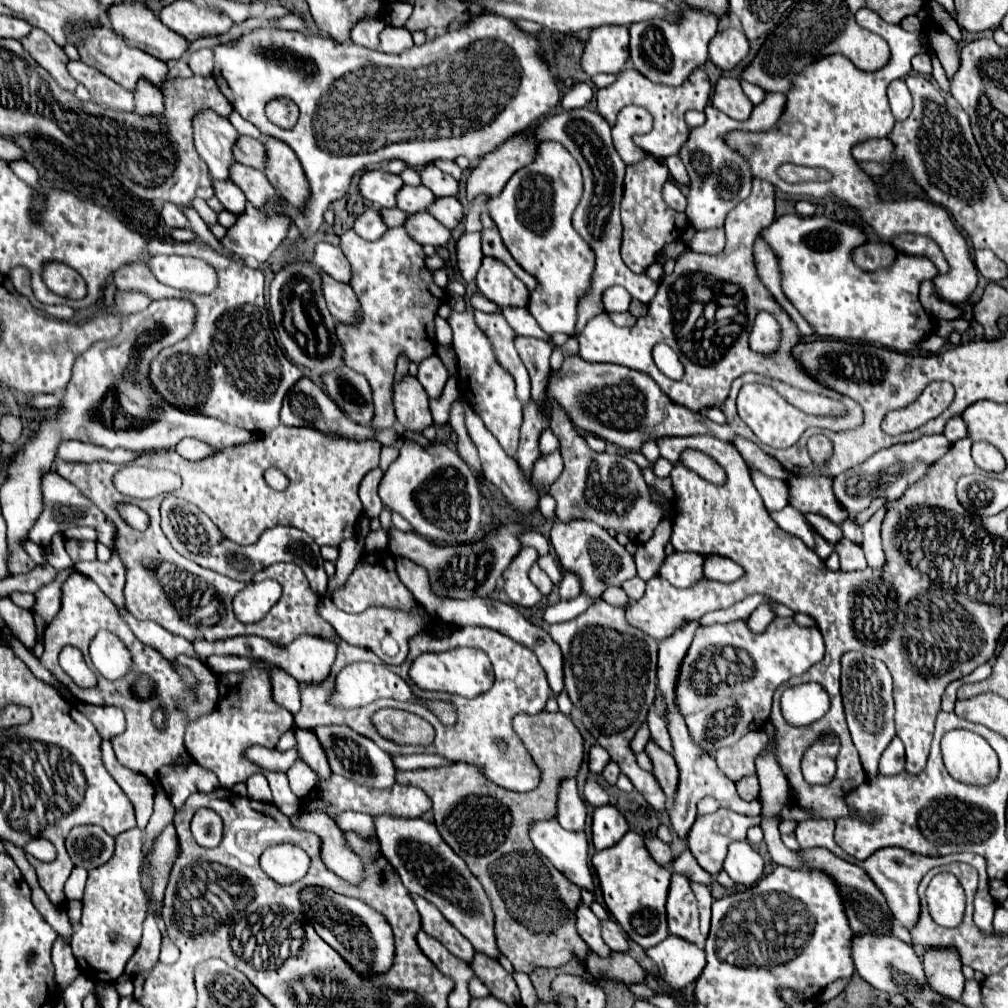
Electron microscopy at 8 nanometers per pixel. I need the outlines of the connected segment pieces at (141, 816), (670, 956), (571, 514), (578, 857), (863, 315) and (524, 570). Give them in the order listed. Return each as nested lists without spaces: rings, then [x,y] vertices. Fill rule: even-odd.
[[[108,740],[102,742],[102,760],[108,772],[116,778],[117,784],[132,802],[136,816],[136,826],[140,830],[146,828],[148,818],[152,816],[152,800],[154,788],[144,775],[122,766],[114,756],[112,744]]]
[[[672,934],[660,944],[648,948],[646,954],[658,964],[660,976],[678,990],[694,982],[706,966],[706,954],[702,948]]]
[[[560,410],[552,414],[552,432],[560,440],[560,450],[564,458],[564,470],[560,478],[550,486],[548,494],[556,500],[556,518],[562,522],[570,520],[592,520],[608,530],[616,530],[626,534],[632,542],[644,544],[652,538],[654,528],[662,520],[664,512],[660,502],[654,502],[650,490],[644,482],[642,470],[638,464],[628,460],[622,454],[608,454],[608,452],[594,452],[586,446],[586,440],[576,432],[570,418],[564,418]],[[612,476],[620,476],[620,482],[614,482]]]
[[[558,820],[532,824],[530,830],[534,846],[576,886],[594,892],[594,874],[588,862],[586,834],[572,834],[564,830]]]
[[[786,214],[780,216],[770,224],[770,228],[764,230],[764,240],[774,246],[774,252],[780,262],[782,270],[782,290],[790,298],[790,302],[802,312],[802,316],[814,326],[814,330],[820,336],[833,340],[852,340],[860,343],[892,348],[896,352],[912,352],[918,350],[920,346],[920,334],[916,336],[916,322],[920,322],[922,316],[922,306],[918,300],[918,286],[922,280],[934,280],[938,270],[936,266],[924,258],[924,256],[908,256],[898,252],[896,260],[888,268],[880,268],[874,274],[860,270],[854,260],[852,260],[852,250],[858,248],[868,240],[868,236],[850,224],[838,222],[828,218],[826,222],[824,215],[814,215],[811,217],[801,217],[798,214]]]
[[[526,546],[524,550],[520,550],[520,554],[512,560],[510,568],[504,572],[504,592],[508,594],[508,598],[514,604],[520,606],[534,606],[536,602],[540,602],[542,594],[538,592],[538,588],[530,582],[528,572],[532,568],[532,564],[536,564],[538,560],[538,552],[536,548]]]

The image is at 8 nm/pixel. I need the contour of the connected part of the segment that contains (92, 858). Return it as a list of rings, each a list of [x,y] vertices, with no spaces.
[[[76,826],[66,838],[66,850],[86,870],[106,864],[114,854],[114,838],[100,826]]]

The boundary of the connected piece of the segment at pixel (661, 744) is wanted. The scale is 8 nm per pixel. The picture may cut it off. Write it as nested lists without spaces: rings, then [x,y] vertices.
[[[650,710],[646,722],[648,722],[650,732],[652,732],[652,742],[658,748],[662,748],[664,752],[672,752],[672,740],[670,740],[670,734],[668,734],[668,728],[666,728],[664,720],[654,710]]]

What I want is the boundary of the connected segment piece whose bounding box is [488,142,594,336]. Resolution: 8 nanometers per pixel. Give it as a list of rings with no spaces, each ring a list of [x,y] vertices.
[[[542,142],[538,148],[538,156],[530,166],[518,170],[500,196],[488,202],[488,212],[498,226],[498,232],[504,240],[504,246],[512,254],[512,258],[538,280],[538,286],[530,292],[528,310],[536,318],[538,326],[546,334],[568,334],[574,336],[576,318],[578,318],[578,302],[582,296],[590,292],[590,280],[594,272],[594,250],[576,234],[572,228],[572,212],[580,202],[582,194],[582,176],[580,166],[574,156],[560,142]]]

